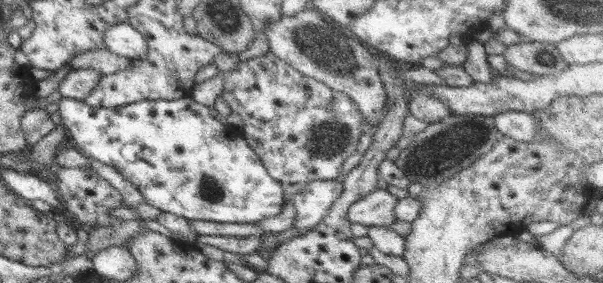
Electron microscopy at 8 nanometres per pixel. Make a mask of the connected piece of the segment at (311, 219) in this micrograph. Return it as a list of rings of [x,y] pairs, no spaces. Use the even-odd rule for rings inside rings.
[[[334,180],[307,182],[290,201],[294,210],[293,229],[300,232],[313,230],[341,193],[341,183]]]

